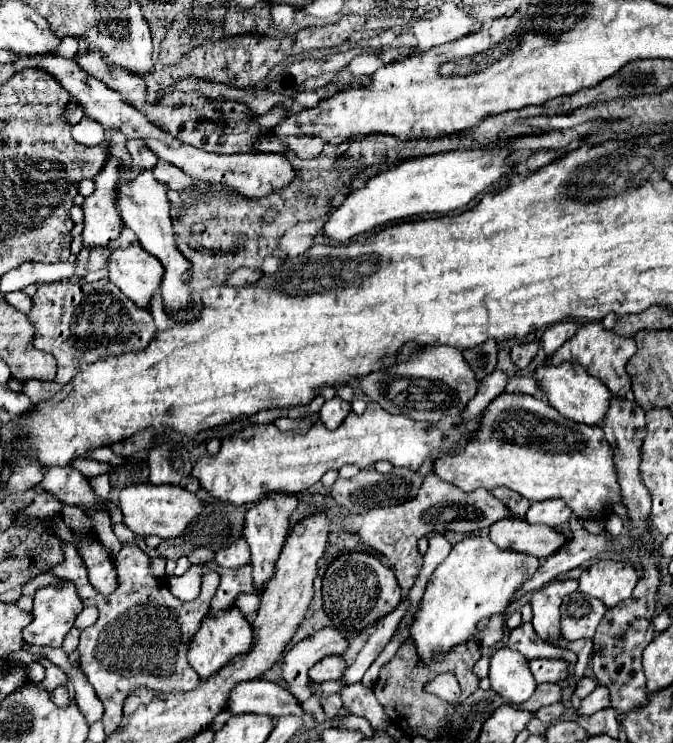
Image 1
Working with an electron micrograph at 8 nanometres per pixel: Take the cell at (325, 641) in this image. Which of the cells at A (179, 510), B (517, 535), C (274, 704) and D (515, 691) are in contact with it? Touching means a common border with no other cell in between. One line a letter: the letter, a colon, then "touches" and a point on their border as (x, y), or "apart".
A: apart
B: apart
C: touches (293, 695)
D: apart

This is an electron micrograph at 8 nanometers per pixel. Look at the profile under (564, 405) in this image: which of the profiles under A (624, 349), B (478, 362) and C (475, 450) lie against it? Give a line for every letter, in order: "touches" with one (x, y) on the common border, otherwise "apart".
A: touches (585, 371)
B: apart
C: touches (567, 417)

